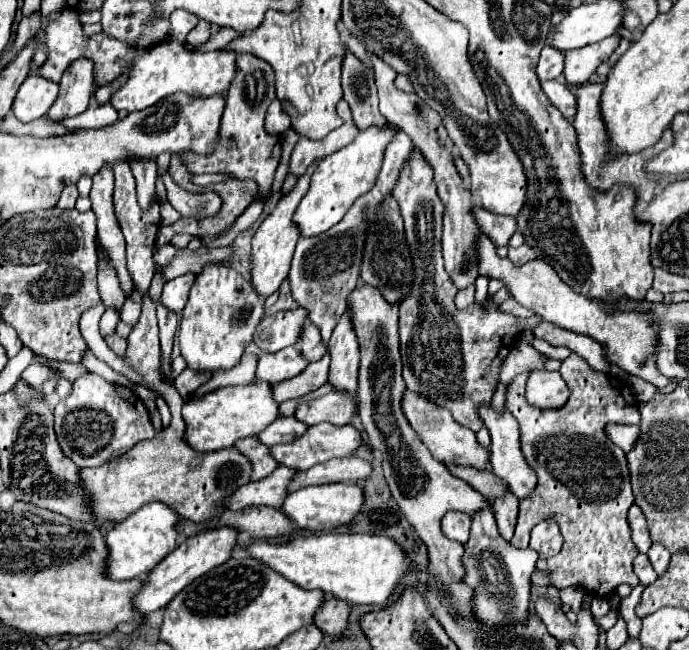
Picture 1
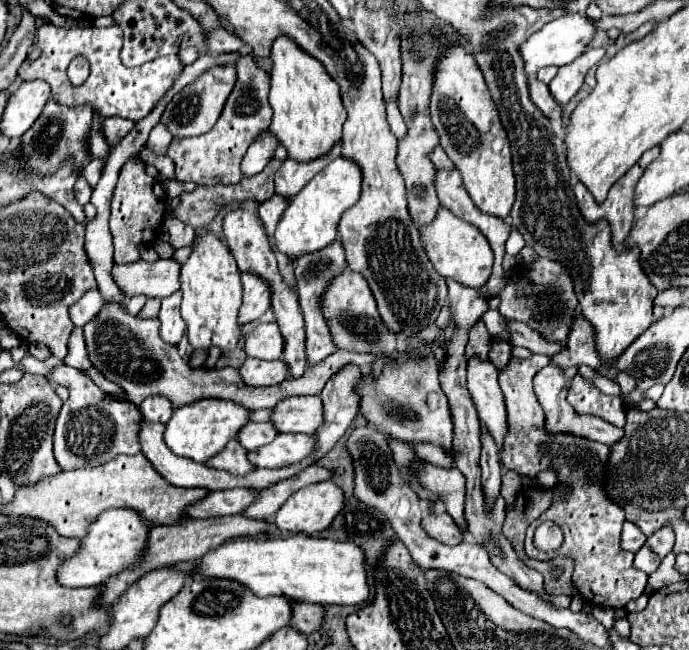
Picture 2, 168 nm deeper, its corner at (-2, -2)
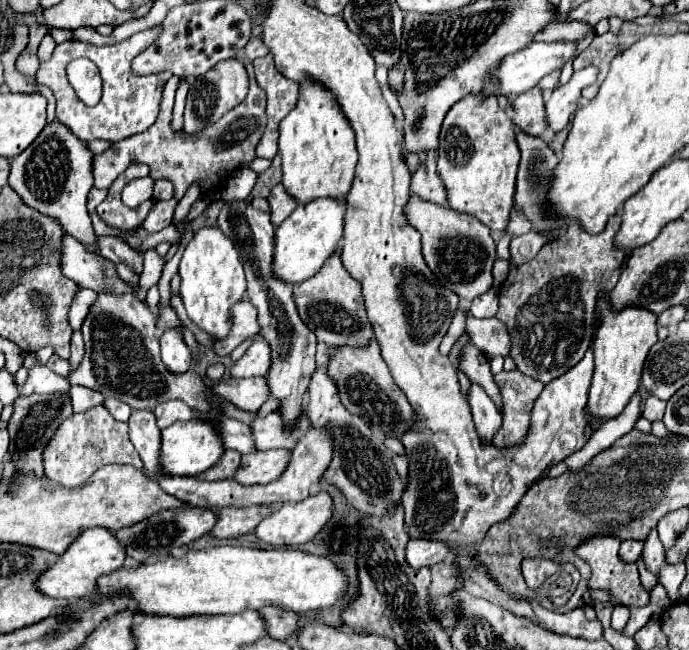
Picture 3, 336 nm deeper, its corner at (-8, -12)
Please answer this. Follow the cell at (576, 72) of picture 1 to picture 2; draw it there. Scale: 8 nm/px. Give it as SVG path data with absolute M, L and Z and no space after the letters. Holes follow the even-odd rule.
M591 48L585 54L581 54L575 62L561 66L557 76L549 84L553 98L561 104L567 104L583 86L583 80L589 68L595 66L603 56L605 56L605 48Z

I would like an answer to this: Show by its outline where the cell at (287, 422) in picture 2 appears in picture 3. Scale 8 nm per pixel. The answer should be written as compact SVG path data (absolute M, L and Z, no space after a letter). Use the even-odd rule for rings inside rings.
M275 410L265 418L255 416L251 422L251 434L255 440L255 450L271 450L271 448L295 448L299 438L309 430L309 420L303 416L293 430L287 430L281 414Z

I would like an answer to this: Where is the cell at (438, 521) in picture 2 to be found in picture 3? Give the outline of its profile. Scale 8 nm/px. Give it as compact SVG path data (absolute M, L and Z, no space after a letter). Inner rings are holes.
M409 540L405 548L405 556L411 568L423 568L423 566L435 566L439 562L447 562L451 558L451 550L445 542Z

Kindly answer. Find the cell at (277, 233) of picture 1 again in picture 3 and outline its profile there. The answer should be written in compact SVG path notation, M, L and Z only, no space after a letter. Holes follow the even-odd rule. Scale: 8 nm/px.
M241 300L231 308L231 332L223 340L213 342L213 352L217 356L231 354L243 340L255 338L259 334L257 312L249 300Z

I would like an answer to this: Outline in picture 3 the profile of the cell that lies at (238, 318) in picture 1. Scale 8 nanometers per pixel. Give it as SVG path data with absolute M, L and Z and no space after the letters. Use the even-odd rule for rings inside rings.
M217 226L199 228L185 246L179 264L179 276L181 276L181 298L189 318L213 338L227 336L231 328L229 310L235 302L239 302L245 296L243 262L233 240L225 236Z

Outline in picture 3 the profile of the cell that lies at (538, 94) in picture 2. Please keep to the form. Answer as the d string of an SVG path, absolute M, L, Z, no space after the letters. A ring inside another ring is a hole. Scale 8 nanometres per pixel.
M531 88L529 92L523 92L513 98L513 124L529 134L529 136L541 136L547 130L545 122L545 104L543 104L543 92L541 88Z

